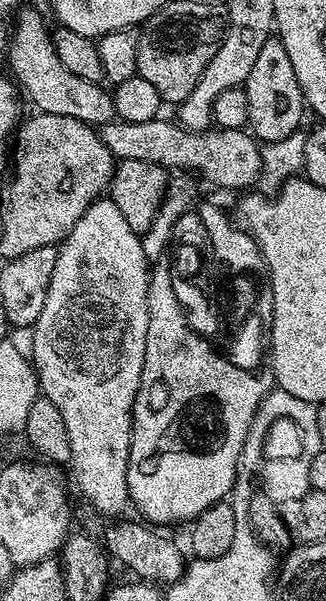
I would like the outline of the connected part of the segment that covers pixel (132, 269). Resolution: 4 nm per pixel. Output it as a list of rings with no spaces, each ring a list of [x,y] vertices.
[[[96,199],[77,219],[73,231],[58,246],[57,267],[53,267],[53,279],[49,279],[49,295],[45,295],[45,307],[41,307],[41,315],[37,315],[31,333],[30,360],[33,362],[35,373],[39,378],[42,396],[49,398],[61,411],[61,419],[65,419],[65,432],[69,435],[69,470],[79,493],[107,519],[120,516],[123,508],[128,508],[127,468],[129,467],[129,447],[131,446],[131,408],[141,383],[141,367],[145,367],[145,335],[149,331],[149,311],[147,310],[147,279],[149,276],[149,258],[143,250],[143,238],[125,223],[121,211],[109,199]]]

